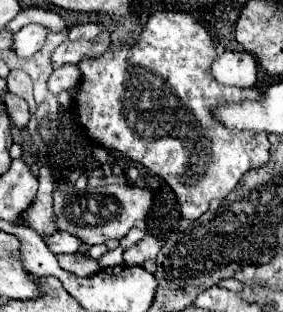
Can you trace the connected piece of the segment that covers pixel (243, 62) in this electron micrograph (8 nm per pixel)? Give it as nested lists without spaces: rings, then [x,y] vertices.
[[[223,52],[213,60],[211,74],[219,84],[253,88],[257,82],[257,62],[249,52]]]

